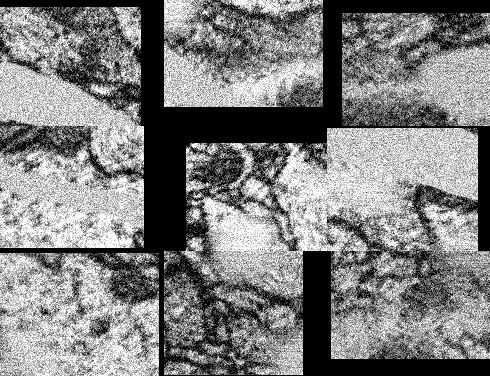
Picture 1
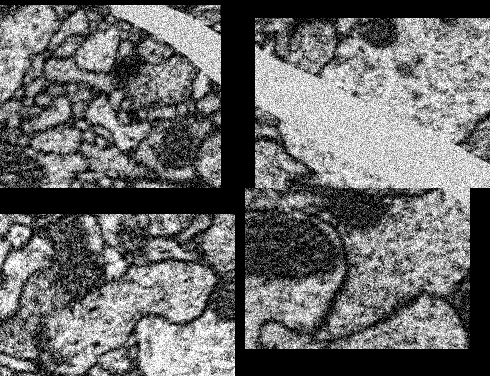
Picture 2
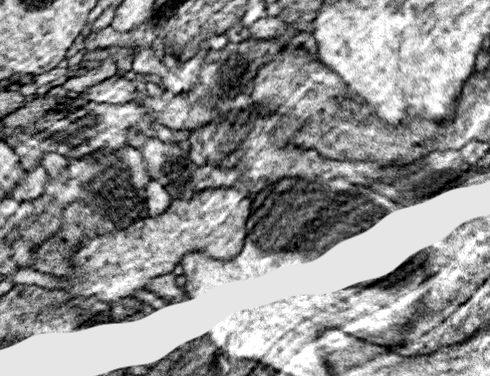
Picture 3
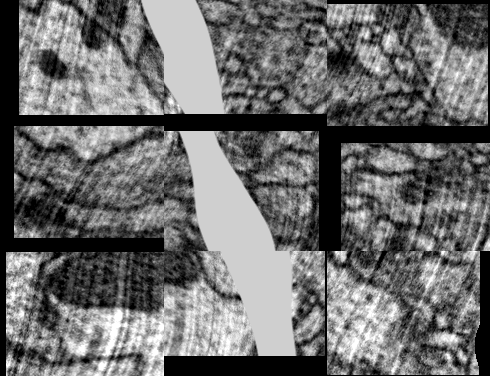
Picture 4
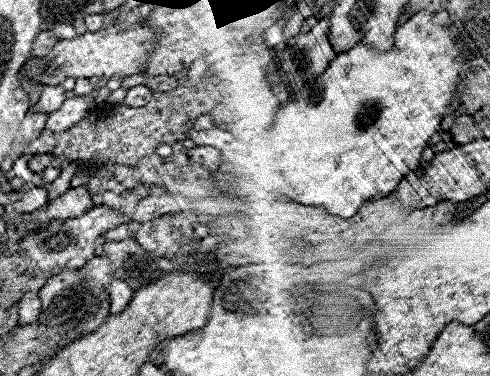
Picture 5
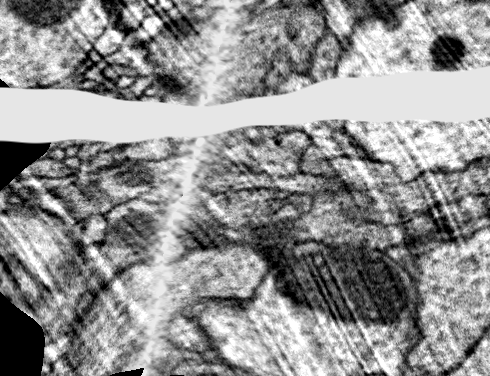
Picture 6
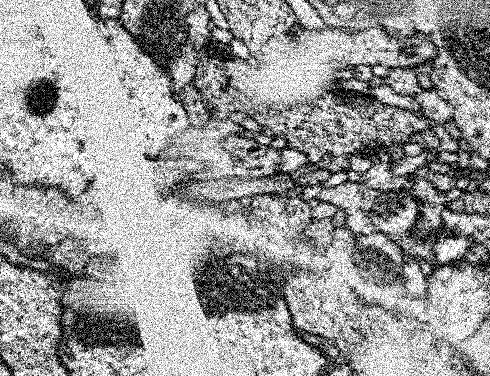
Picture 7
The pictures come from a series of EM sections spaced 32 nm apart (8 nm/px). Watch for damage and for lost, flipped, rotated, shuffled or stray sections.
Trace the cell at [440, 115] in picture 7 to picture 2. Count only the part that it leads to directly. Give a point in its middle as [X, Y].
[65, 50]

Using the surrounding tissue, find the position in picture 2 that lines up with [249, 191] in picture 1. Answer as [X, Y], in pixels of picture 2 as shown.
[78, 24]

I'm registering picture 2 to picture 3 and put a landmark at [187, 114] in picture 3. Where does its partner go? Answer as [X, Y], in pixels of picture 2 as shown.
[132, 169]

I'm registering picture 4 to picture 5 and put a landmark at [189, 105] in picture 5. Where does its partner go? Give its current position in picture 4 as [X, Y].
[255, 45]

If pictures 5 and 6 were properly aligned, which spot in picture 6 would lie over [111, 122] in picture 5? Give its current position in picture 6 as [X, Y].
[193, 40]

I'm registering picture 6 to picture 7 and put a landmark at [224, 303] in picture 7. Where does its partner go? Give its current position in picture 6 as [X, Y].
[329, 301]

